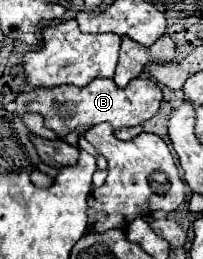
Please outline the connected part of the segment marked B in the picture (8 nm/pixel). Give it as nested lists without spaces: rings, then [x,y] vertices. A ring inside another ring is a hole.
[[[94,79],[86,87],[76,85],[60,85],[60,87],[36,87],[32,91],[22,91],[16,97],[18,113],[40,113],[44,117],[44,127],[52,129],[60,139],[64,139],[70,131],[80,125],[98,125],[110,123],[114,131],[124,127],[134,127],[150,117],[154,117],[160,109],[162,91],[152,79],[132,79],[124,89],[114,83],[114,79]]]

